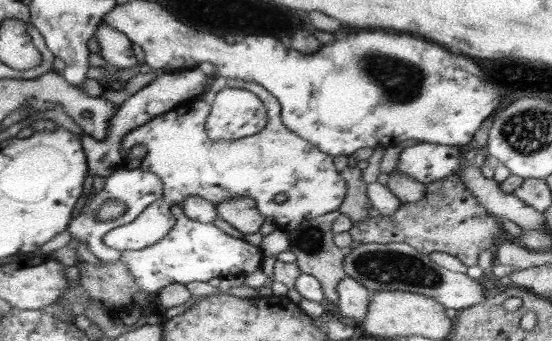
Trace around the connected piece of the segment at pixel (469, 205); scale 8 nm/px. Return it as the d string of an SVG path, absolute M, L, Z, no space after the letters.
M458 175L435 180L425 186L421 200L401 202L396 212L389 216L368 216L365 220L353 223L348 230L352 239L361 244L407 243L420 253L429 255L431 252L446 252L456 256L468 267L477 265L479 253L485 249L492 250L495 238L501 234L493 215L480 209L478 198L461 183Z

